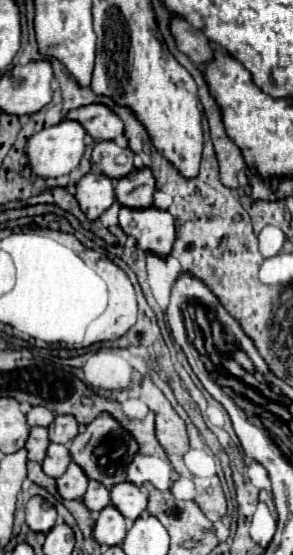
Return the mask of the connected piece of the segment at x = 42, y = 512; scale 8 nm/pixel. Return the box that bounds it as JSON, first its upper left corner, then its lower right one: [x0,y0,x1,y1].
[25,497,57,533]

